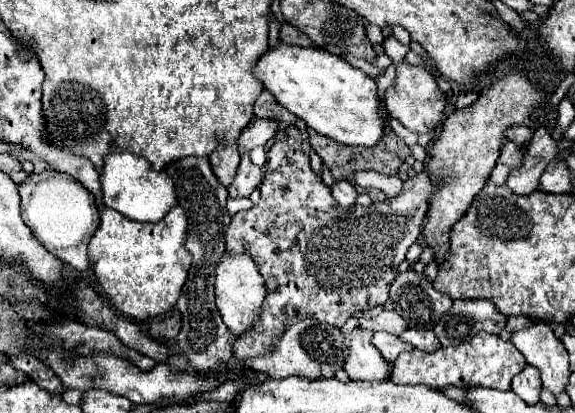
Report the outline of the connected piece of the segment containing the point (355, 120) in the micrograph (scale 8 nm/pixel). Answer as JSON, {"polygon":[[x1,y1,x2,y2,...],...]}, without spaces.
{"polygon":[[282,43,260,57,254,75,282,107,332,141,374,147,384,137,388,117,382,113,374,79,338,55,318,47,288,47]]}

